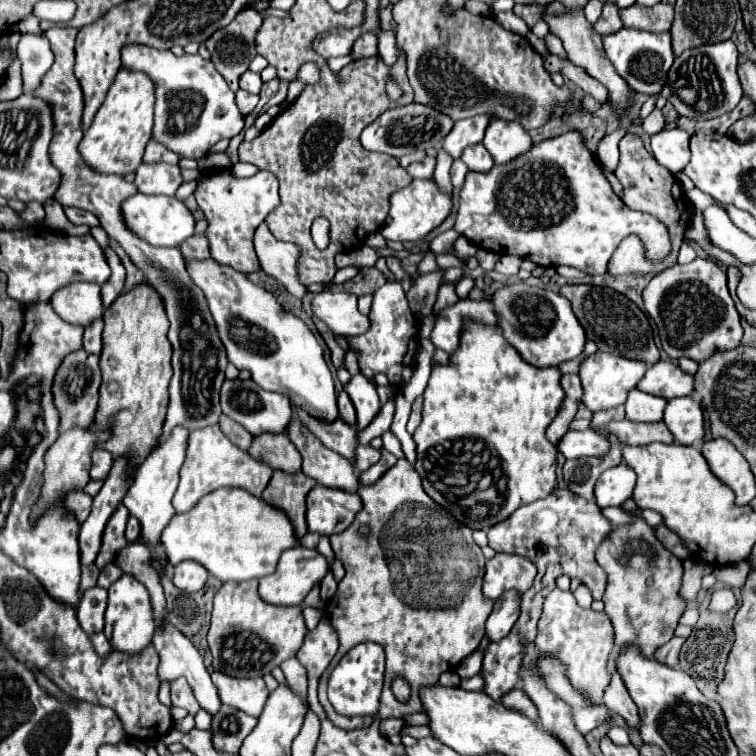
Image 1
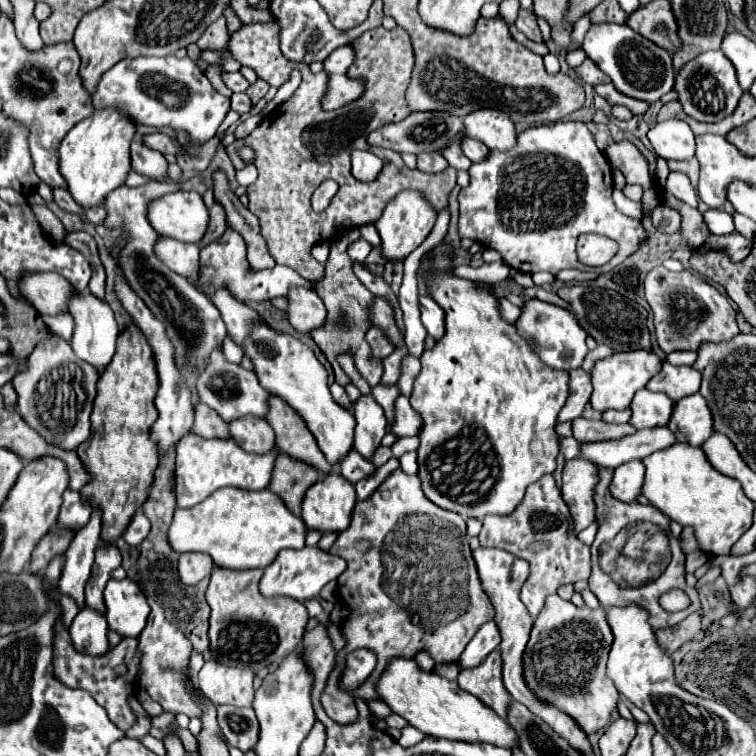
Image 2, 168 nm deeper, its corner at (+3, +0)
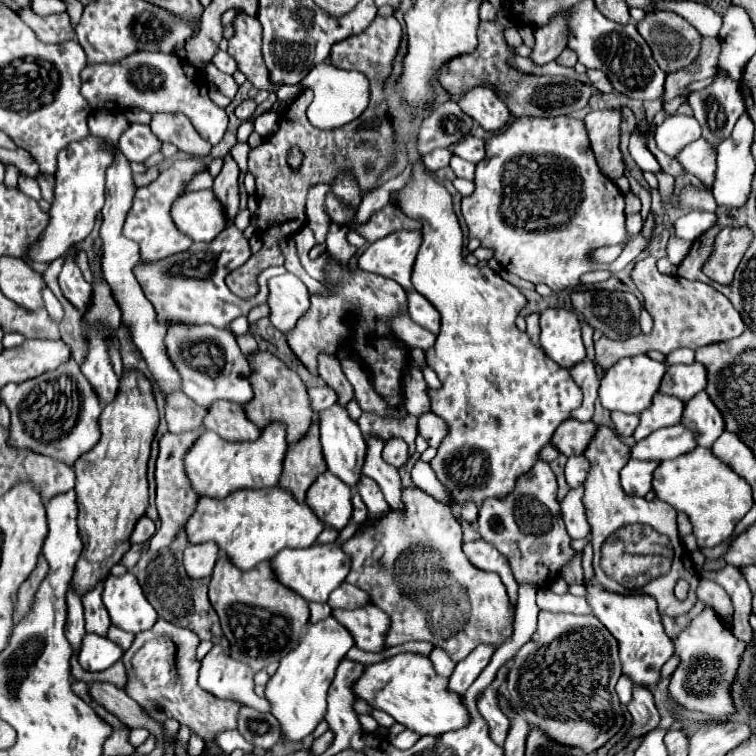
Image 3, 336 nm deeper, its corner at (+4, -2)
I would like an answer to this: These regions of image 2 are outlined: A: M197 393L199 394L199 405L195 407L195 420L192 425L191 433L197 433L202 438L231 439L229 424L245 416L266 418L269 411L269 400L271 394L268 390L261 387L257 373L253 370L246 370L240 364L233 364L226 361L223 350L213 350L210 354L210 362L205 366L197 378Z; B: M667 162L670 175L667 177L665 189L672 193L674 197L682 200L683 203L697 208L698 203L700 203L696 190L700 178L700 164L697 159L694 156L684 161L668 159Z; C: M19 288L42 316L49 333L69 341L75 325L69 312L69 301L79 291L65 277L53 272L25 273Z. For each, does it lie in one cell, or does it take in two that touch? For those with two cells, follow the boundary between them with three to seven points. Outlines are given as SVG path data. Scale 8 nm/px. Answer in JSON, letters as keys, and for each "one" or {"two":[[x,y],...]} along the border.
{"A":{"two":[[199,402],[209,405],[229,423]]},"B":{"two":[[670,171],[682,171],[695,190]]},"C":{"two":[[69,312],[62,312],[57,315],[44,314],[42,316]]}}

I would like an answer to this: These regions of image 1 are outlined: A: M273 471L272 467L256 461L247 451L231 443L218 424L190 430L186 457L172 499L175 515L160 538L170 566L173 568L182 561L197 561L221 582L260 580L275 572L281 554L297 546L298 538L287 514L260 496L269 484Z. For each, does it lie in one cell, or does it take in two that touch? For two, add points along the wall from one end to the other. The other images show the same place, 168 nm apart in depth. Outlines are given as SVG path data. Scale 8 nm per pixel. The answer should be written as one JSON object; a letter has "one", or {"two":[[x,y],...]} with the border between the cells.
{"A":{"two":[[260,496],[256,496],[239,486],[220,486],[204,495],[189,510],[175,512]]}}

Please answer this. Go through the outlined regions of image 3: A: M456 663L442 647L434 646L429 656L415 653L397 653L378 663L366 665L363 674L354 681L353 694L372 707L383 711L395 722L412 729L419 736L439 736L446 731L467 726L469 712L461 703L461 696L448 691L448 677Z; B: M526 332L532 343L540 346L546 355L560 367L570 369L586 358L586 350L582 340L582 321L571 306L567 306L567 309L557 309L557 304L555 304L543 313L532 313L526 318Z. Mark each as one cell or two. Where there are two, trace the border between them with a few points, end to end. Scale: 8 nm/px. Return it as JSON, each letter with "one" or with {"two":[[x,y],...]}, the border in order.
{"A":{"two":[[429,656],[428,658],[434,670],[440,676],[447,678]]},"B":{"two":[[540,314],[539,330],[540,345]]}}

